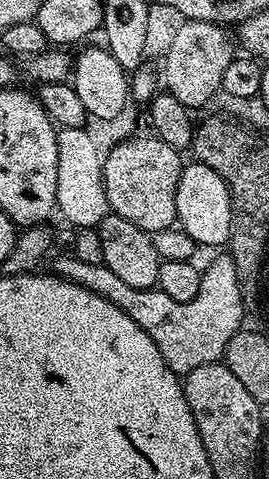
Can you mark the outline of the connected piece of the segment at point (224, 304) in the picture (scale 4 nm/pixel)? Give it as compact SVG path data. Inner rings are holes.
M72 254L58 257L55 255L49 261L49 264L51 263L49 271L68 282L83 284L88 290L92 290L103 296L108 302L112 302L112 306L120 306L120 310L124 310L130 323L137 326L138 330L144 333L146 339L154 343L156 350L160 350L162 362L170 367L171 373L185 374L196 370L196 366L219 363L226 355L228 342L243 327L242 291L240 290L240 282L236 278L236 266L230 255L218 255L222 256L216 257L207 268L201 269L200 290L196 290L196 298L192 298L192 302L176 302L176 298L168 298L168 294L164 294L162 289L157 286L148 289L130 289L127 283L122 282L112 270L106 268L105 264L80 262L80 258L76 258Z

